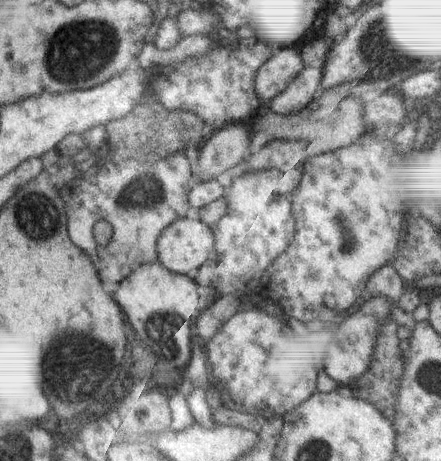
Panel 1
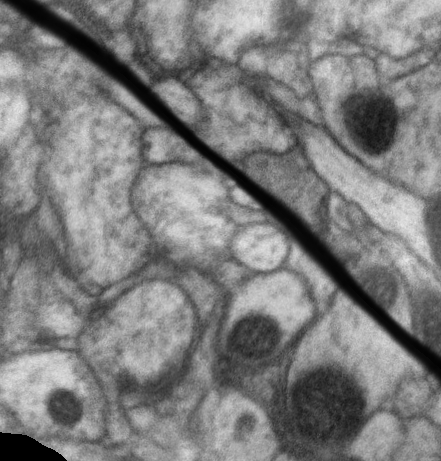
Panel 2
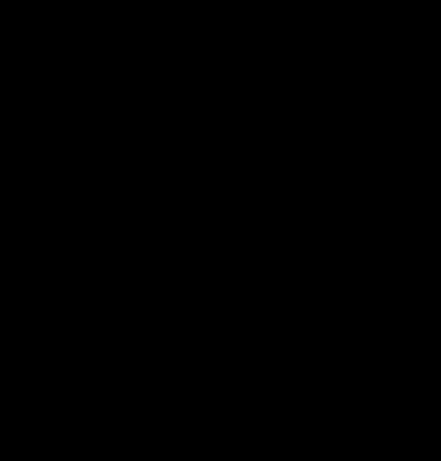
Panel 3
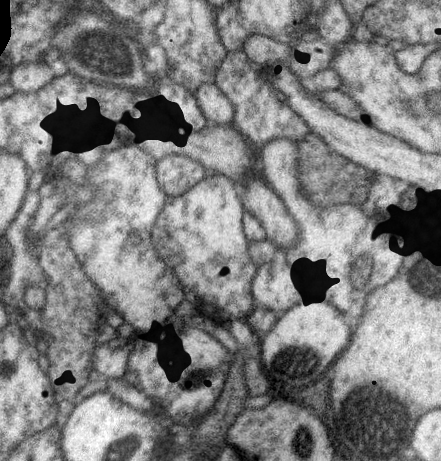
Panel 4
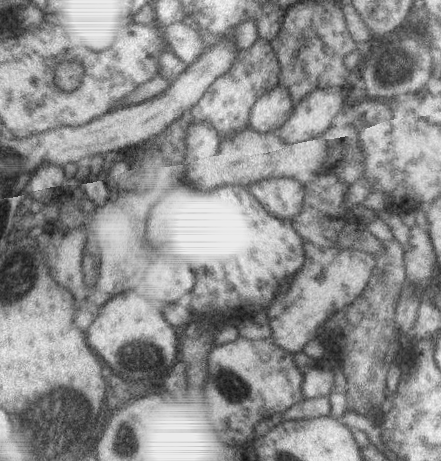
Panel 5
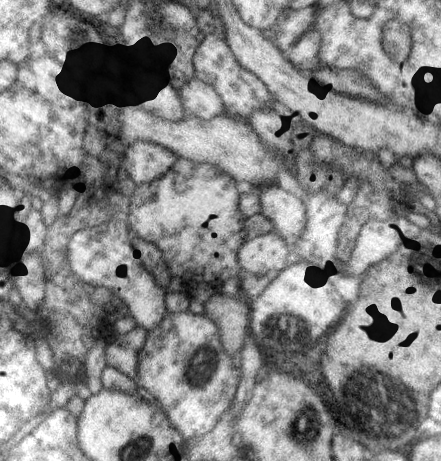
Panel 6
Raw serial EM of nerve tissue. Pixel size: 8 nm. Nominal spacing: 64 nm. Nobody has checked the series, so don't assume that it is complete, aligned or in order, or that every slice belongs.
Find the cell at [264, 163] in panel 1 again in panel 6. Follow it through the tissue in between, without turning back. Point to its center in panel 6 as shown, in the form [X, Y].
[145, 162]

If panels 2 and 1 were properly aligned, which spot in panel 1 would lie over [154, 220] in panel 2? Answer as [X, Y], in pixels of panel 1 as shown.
[268, 253]

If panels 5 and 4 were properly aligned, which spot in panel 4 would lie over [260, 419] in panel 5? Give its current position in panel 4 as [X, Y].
[162, 405]

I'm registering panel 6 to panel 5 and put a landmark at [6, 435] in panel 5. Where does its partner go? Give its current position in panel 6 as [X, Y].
[428, 412]

